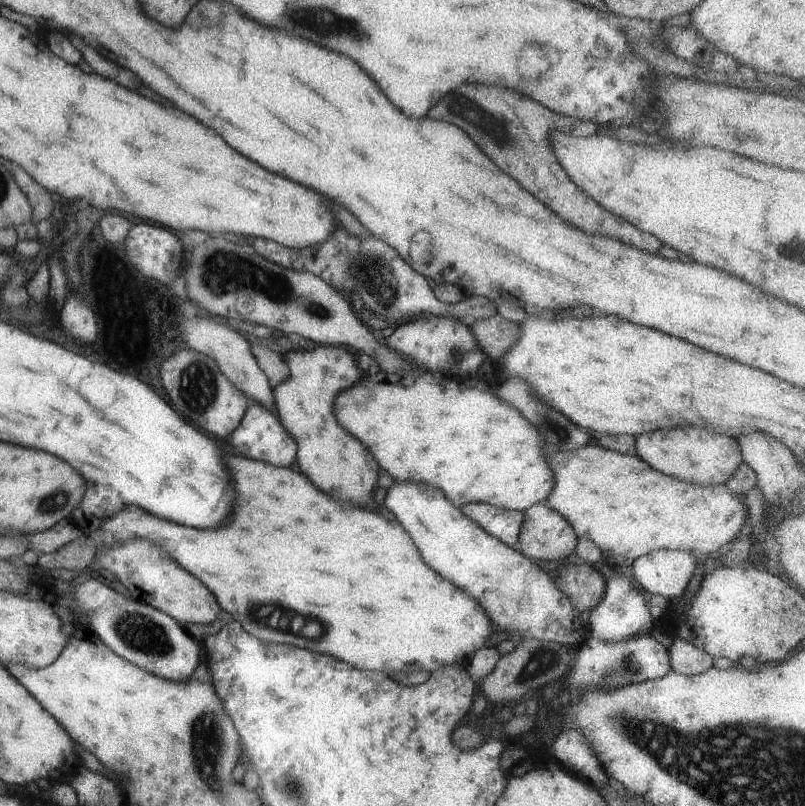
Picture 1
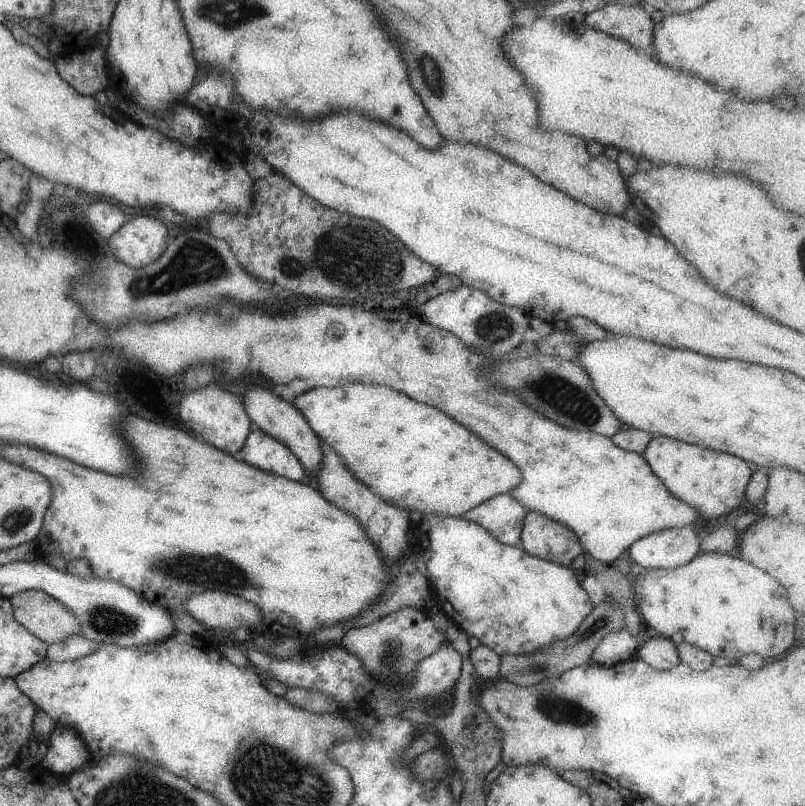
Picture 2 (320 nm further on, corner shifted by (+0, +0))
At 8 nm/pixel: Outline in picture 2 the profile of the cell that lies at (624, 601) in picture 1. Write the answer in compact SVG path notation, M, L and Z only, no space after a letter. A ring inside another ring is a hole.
M626 628L619 629L618 631L613 631L608 635L605 635L593 649L591 659L597 664L602 664L605 666L613 666L618 662L627 660L633 657L636 653L637 648L637 637L632 636L627 632Z

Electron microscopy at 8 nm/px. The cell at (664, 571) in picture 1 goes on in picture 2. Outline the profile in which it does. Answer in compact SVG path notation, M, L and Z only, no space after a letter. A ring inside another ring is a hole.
M691 524L646 534L628 546L625 556L643 568L668 569L689 562L699 552L700 540Z

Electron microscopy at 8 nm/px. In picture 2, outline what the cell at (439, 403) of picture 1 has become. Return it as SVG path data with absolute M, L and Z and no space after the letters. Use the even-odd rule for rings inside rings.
M345 384L345 386L337 386L337 388L315 388L309 390L305 394L296 396L291 404L303 415L307 421L309 428L318 436L321 442L329 445L333 452L336 452L344 465L351 471L351 474L360 480L365 486L370 488L370 491L377 496L380 496L385 502L395 505L397 508L405 509L406 511L417 510L423 512L424 515L441 515L446 517L461 517L470 508L481 504L488 498L497 496L501 493L507 493L508 490L515 488L521 482L520 470L513 464L509 458L497 454L493 448L489 448L485 442L481 442L475 434L471 434L467 428L463 428L461 424L457 424L455 420L451 420L449 416L445 416L443 412L429 408L425 404L419 404L411 398L407 398L405 394L399 394L391 388L385 386L371 386L371 384Z

